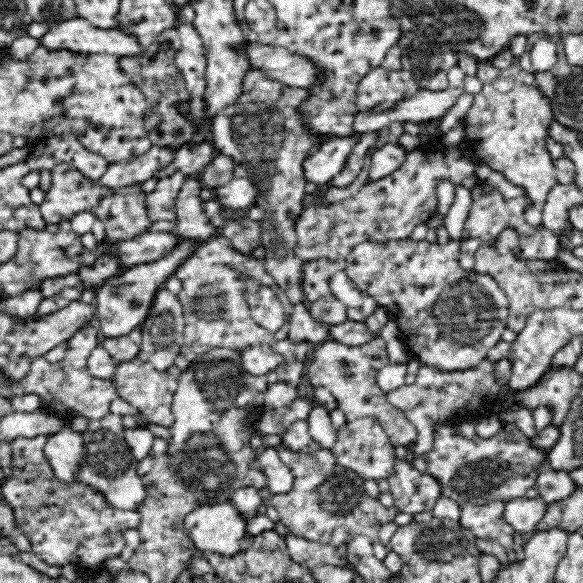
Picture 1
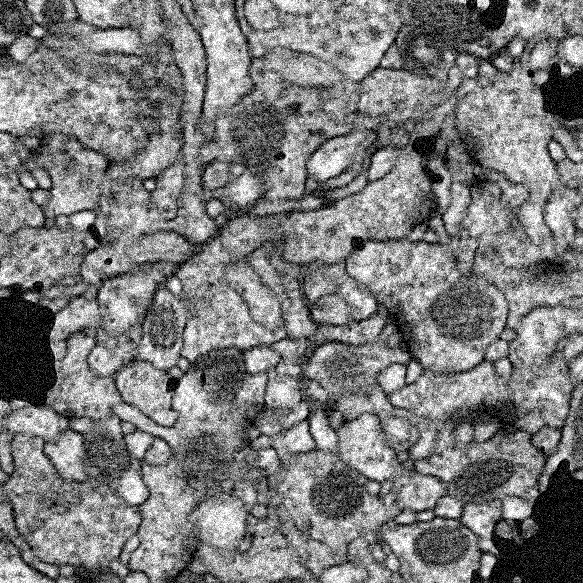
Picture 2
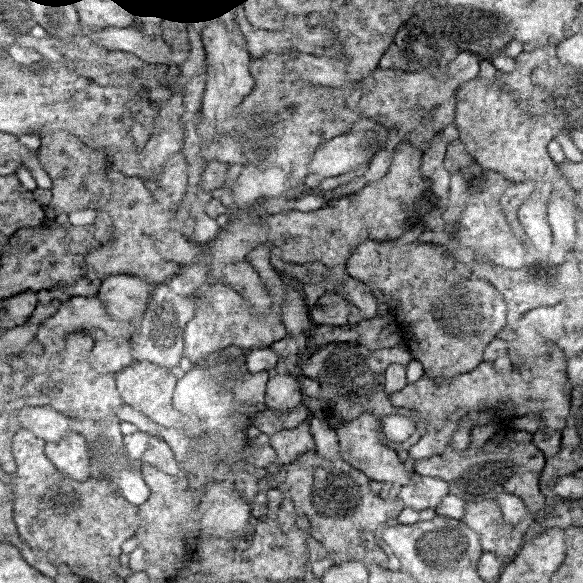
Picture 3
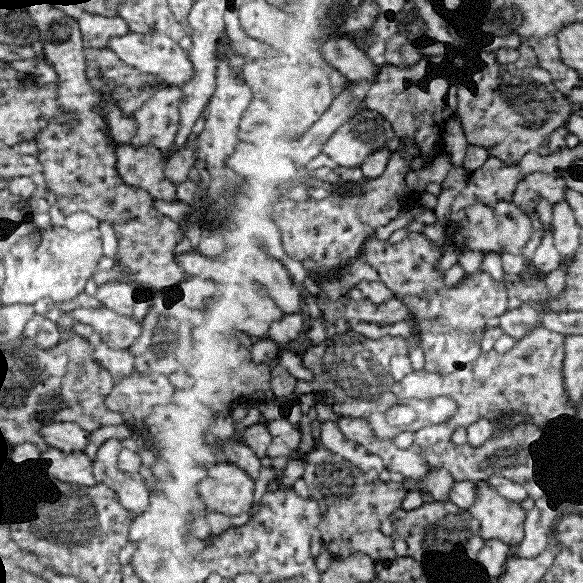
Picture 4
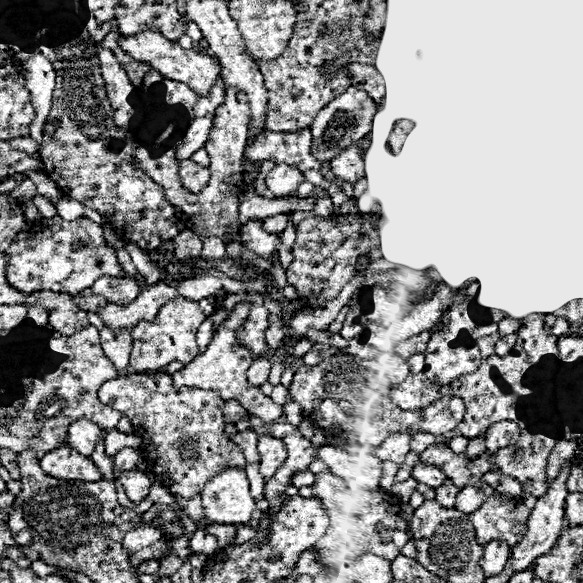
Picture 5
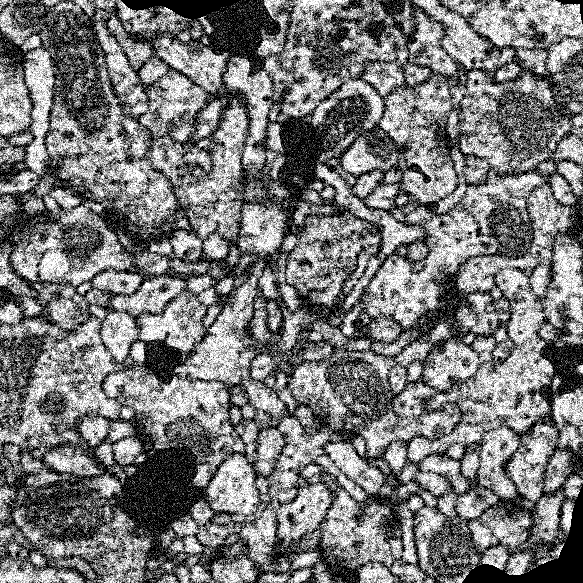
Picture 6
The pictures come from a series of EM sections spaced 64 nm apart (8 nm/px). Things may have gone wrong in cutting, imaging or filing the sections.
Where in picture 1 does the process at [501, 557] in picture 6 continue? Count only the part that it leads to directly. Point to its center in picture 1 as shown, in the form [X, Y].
[489, 567]

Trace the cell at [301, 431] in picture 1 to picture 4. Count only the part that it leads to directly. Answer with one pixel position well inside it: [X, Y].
[285, 437]

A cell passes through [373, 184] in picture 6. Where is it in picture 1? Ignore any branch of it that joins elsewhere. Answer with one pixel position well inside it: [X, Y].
[392, 157]

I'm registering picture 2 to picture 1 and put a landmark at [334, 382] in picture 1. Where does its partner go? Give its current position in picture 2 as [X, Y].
[334, 382]

